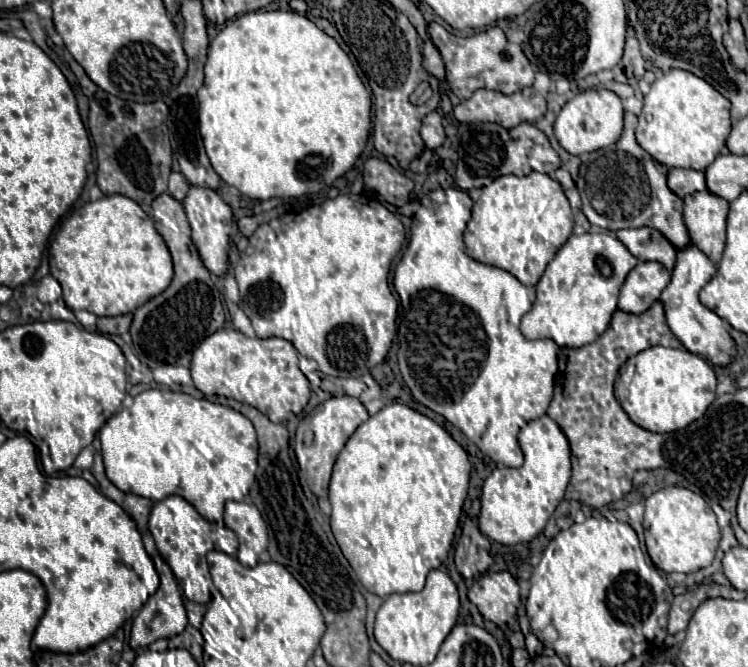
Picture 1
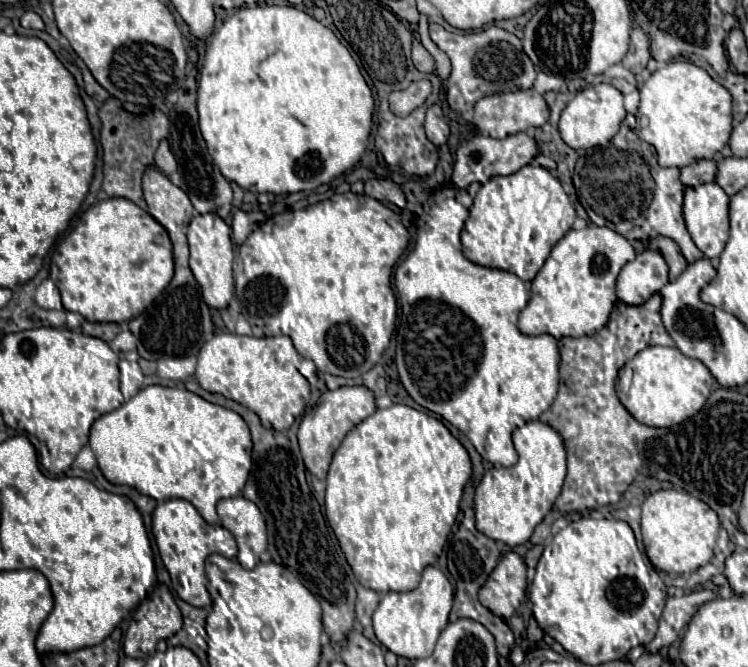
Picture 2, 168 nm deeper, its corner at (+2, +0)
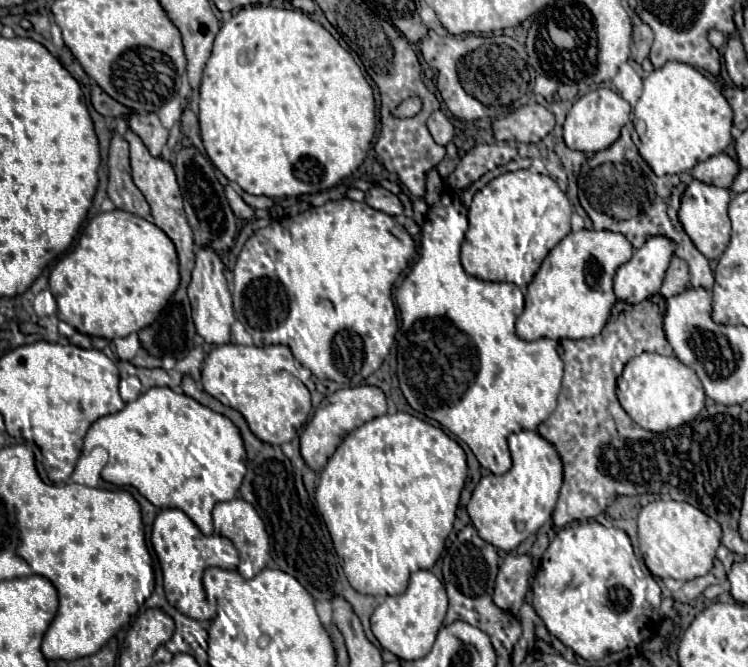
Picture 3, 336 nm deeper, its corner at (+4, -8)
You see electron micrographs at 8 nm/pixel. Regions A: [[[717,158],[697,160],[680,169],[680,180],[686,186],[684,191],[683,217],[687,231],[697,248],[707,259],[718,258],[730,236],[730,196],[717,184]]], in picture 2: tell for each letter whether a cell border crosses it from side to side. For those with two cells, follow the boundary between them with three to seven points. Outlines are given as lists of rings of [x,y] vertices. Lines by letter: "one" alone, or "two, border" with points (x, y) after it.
A: two, border (714, 181), (700, 184), (686, 187)

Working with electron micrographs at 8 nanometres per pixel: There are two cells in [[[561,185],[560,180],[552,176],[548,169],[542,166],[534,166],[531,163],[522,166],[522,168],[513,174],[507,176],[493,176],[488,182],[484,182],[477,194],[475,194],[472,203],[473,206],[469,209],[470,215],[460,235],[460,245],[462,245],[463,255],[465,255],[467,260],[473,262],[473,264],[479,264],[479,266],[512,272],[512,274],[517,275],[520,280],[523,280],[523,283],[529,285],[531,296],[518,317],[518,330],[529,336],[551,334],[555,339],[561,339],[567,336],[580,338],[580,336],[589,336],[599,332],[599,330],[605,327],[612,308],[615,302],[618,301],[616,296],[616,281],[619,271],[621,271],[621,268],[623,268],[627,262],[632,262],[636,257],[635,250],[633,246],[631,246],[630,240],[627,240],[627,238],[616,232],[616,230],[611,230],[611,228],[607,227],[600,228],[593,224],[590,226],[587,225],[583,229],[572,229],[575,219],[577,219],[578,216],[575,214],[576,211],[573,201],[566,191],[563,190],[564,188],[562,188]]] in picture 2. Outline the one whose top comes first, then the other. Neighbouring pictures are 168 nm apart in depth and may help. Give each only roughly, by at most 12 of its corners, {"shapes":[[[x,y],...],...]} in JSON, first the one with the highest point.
{"shapes":[[[531,163],[479,188],[460,235],[473,264],[531,284],[578,216]],[[571,229],[529,284],[525,335],[603,329],[619,271],[622,234]]]}

